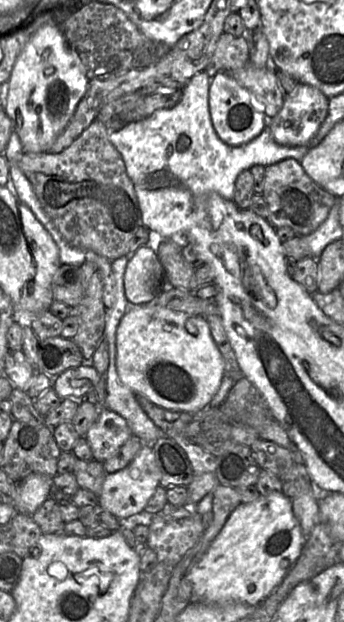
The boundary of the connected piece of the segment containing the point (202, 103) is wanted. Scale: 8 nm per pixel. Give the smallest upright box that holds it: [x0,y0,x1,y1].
[108,70,312,238]

